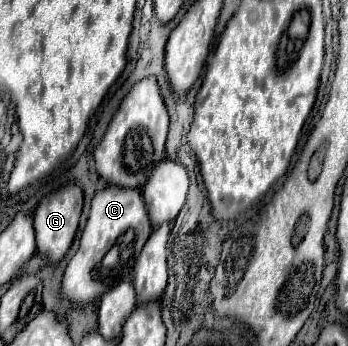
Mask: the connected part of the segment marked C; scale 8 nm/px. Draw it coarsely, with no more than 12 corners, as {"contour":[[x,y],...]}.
{"contour":[[107,186],[91,200],[61,292],[77,306],[109,286],[93,272],[119,236],[151,234],[143,196]]}

